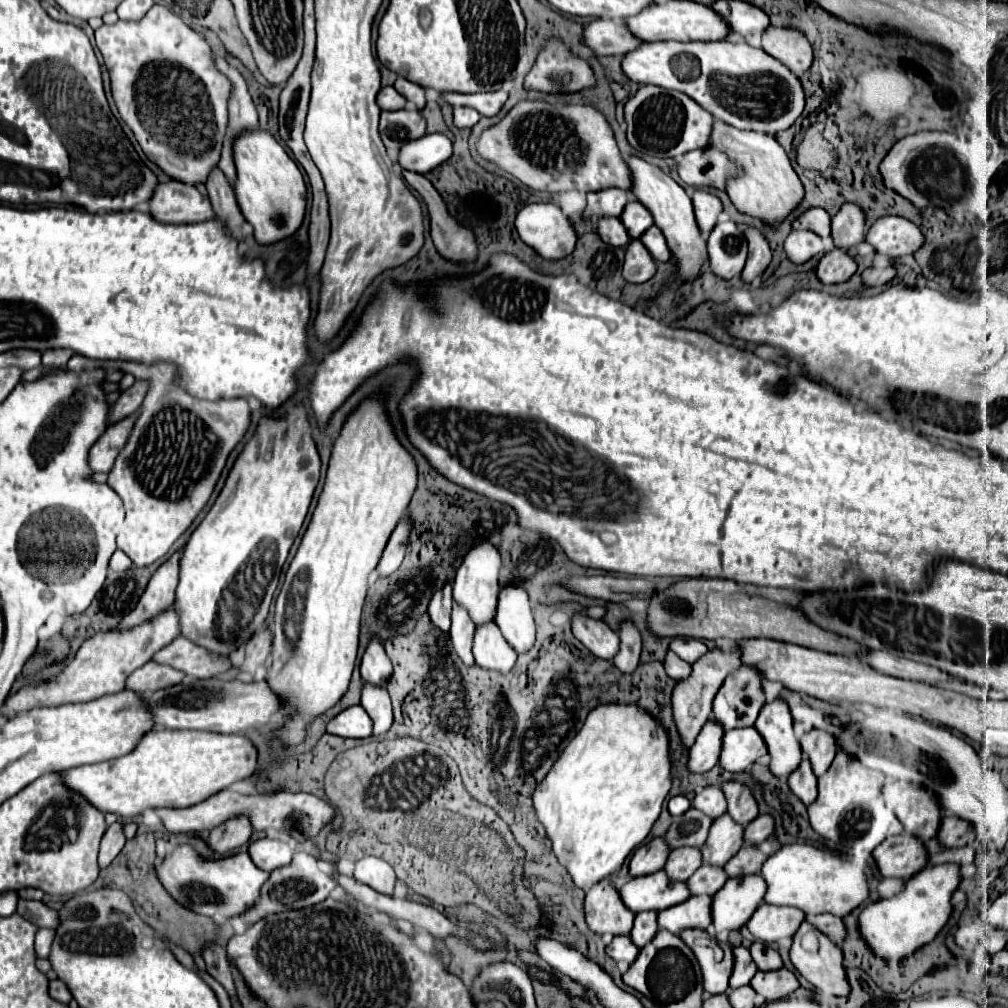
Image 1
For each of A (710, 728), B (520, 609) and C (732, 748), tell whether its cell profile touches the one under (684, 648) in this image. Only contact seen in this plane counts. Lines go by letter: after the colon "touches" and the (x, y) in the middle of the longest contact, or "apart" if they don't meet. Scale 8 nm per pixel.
A: apart
B: apart
C: apart

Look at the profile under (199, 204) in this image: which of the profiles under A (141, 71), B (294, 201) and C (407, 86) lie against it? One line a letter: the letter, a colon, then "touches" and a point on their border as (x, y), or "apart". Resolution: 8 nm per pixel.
A: touches (183, 181)
B: apart
C: apart

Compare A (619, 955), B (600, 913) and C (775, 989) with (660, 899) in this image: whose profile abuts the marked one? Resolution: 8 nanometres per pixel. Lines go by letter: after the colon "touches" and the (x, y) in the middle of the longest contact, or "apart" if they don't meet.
A: apart
B: touches (624, 904)
C: apart

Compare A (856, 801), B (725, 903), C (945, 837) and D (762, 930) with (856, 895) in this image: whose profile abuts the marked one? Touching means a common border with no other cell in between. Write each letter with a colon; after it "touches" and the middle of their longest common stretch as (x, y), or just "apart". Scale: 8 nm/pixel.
A: touches (854, 862)
B: touches (764, 885)
C: apart
D: touches (785, 905)

